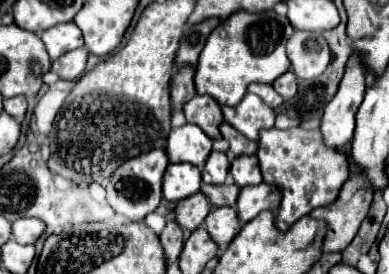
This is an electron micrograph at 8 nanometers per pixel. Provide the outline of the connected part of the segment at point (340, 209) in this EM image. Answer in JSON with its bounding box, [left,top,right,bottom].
[310,175,372,253]

